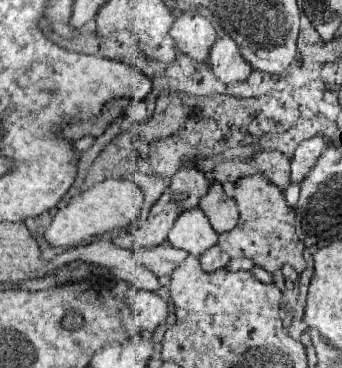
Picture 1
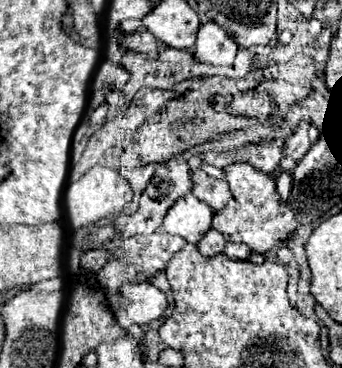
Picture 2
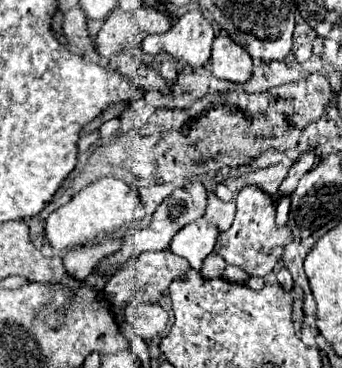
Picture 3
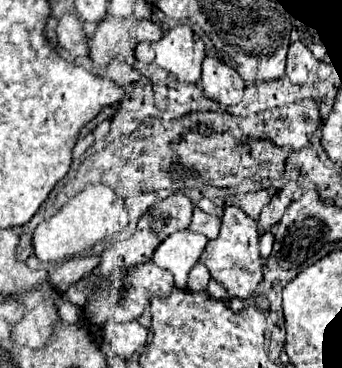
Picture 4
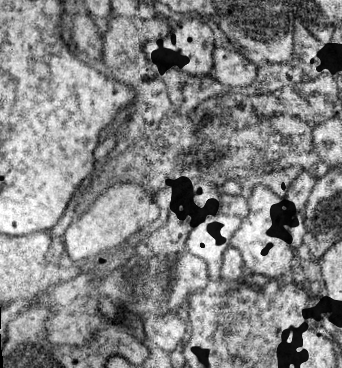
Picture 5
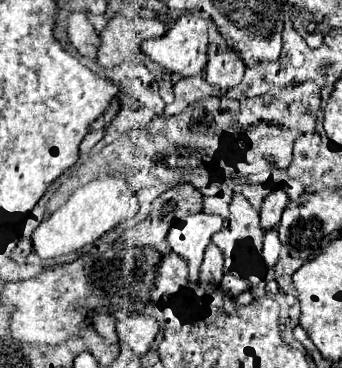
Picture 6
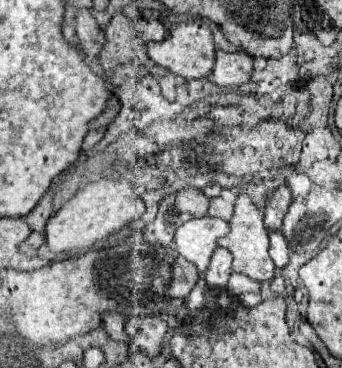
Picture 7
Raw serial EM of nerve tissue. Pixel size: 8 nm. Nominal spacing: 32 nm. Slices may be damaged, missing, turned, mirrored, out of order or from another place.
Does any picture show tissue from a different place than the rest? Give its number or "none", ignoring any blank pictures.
none

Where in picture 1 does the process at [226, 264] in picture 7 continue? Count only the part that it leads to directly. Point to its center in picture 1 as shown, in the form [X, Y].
[212, 260]

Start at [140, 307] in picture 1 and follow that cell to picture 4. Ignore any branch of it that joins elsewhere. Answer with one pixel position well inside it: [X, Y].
[126, 338]

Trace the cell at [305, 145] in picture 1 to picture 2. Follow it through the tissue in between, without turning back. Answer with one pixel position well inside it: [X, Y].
[296, 147]

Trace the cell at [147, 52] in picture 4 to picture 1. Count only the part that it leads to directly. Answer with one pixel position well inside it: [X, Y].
[194, 35]

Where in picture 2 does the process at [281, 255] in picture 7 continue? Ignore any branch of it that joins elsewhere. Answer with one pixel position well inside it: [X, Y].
[285, 180]

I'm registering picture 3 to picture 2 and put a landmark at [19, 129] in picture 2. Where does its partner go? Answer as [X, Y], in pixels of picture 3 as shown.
[6, 130]

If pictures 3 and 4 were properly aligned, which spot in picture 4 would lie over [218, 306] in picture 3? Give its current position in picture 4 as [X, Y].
[199, 320]

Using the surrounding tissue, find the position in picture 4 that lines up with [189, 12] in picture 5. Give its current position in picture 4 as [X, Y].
[181, 21]

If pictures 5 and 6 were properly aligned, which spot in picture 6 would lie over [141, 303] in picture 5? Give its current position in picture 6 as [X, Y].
[114, 302]

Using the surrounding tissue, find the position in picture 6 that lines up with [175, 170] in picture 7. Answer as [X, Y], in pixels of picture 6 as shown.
[171, 170]

